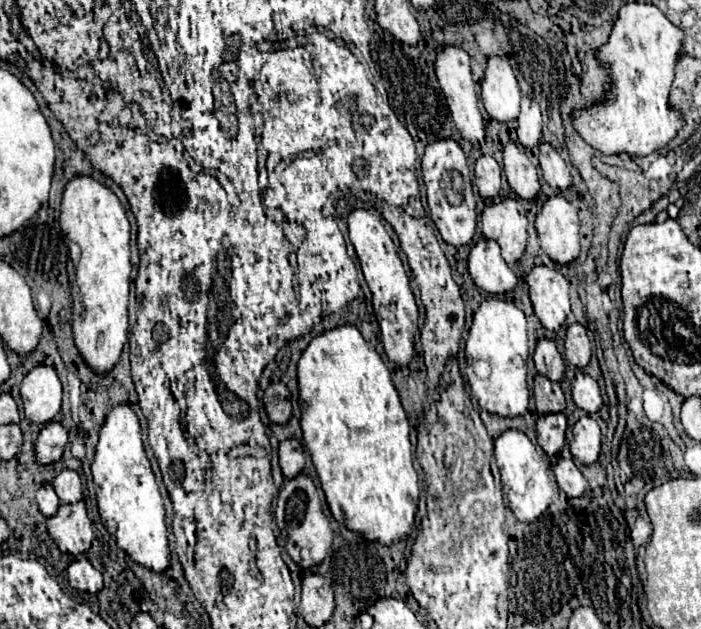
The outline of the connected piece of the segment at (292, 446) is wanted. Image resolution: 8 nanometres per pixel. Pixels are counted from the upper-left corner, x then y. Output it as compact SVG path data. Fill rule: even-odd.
M295 438L281 442L279 464L281 464L281 470L283 470L285 478L295 478L297 474L303 472L305 454L303 454L303 446Z

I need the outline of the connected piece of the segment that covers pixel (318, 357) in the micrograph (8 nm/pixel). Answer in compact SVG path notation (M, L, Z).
M337 326L311 340L297 364L299 398L303 402L303 440L315 464L333 518L363 538L391 546L407 538L415 526L421 498L419 476L413 468L409 422L381 356L369 348L355 326Z

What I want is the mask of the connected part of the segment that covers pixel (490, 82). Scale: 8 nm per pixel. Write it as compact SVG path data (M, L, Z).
M491 56L485 78L481 82L481 98L491 118L499 122L513 122L519 116L521 90L507 60Z

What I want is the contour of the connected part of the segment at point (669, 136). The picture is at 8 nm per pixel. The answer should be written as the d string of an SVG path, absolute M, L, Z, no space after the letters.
M629 2L621 8L607 44L597 52L597 58L611 66L613 90L603 104L597 102L591 108L573 112L575 130L587 144L603 154L627 152L631 156L647 156L675 138L683 118L669 106L669 88L683 38L683 30L671 24L653 4Z

